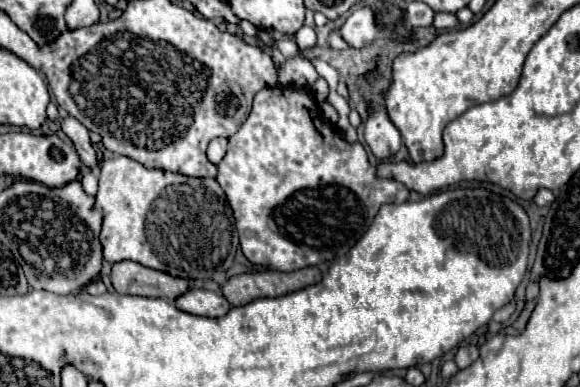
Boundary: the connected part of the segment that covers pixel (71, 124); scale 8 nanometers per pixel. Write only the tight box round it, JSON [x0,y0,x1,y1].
[61,117,97,169]

